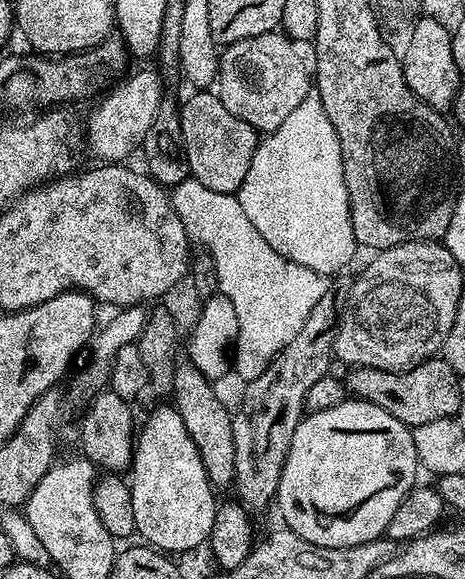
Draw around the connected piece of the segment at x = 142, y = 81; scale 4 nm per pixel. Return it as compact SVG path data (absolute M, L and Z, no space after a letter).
M139 71L133 74L127 81L123 82L111 95L107 96L93 111L89 117L89 137L91 149L95 156L101 158L105 163L124 162L134 150L142 146L146 130L152 125L153 117L160 107L165 92L160 77L153 71Z

